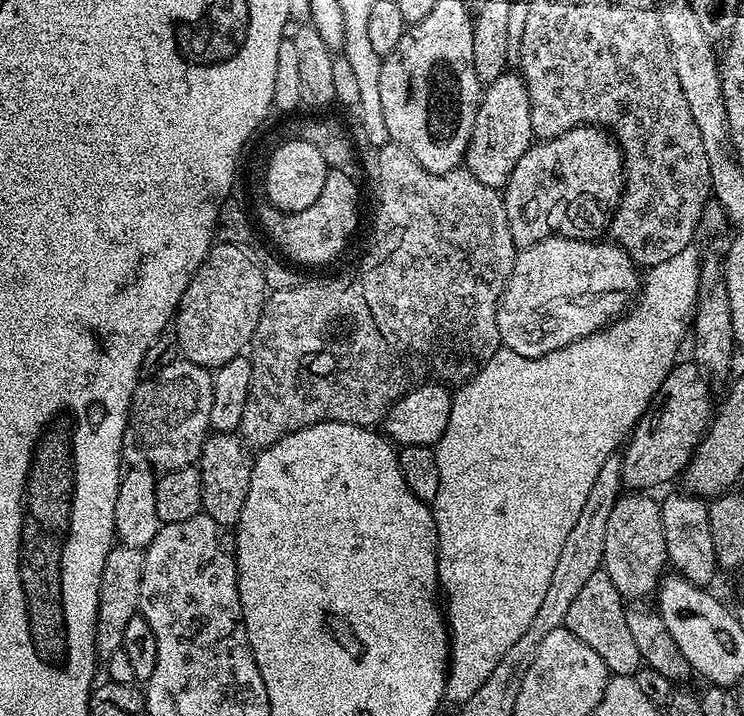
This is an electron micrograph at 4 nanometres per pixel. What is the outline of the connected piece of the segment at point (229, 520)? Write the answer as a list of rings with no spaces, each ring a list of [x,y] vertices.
[[[212,432],[204,441],[198,457],[202,482],[202,512],[203,515],[214,518],[214,522],[221,529],[235,529],[237,522],[240,521],[242,506],[246,506],[246,494],[250,494],[252,462],[253,457],[239,435]]]

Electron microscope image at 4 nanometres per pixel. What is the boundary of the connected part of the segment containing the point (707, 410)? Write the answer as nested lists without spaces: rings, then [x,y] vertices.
[[[677,362],[666,374],[656,396],[623,445],[620,461],[625,489],[656,490],[652,488],[670,483],[675,476],[677,479],[688,467],[714,415],[714,403],[703,375],[701,365],[695,362]]]

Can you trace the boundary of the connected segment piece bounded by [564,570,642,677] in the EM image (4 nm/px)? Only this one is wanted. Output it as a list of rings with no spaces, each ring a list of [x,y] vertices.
[[[603,570],[590,574],[590,579],[582,585],[570,610],[566,610],[564,627],[582,638],[582,642],[586,642],[586,646],[590,646],[590,650],[594,650],[594,654],[598,654],[598,658],[606,662],[612,676],[635,677],[642,667],[638,645],[626,622],[627,613],[626,601],[618,594],[618,586],[610,582],[610,574]]]

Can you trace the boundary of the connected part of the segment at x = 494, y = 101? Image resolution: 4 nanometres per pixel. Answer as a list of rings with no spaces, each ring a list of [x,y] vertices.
[[[505,70],[492,84],[483,89],[478,114],[474,118],[474,130],[470,134],[463,167],[478,182],[500,190],[508,183],[518,158],[532,147],[534,137],[530,126],[530,94],[524,79],[516,70]]]

